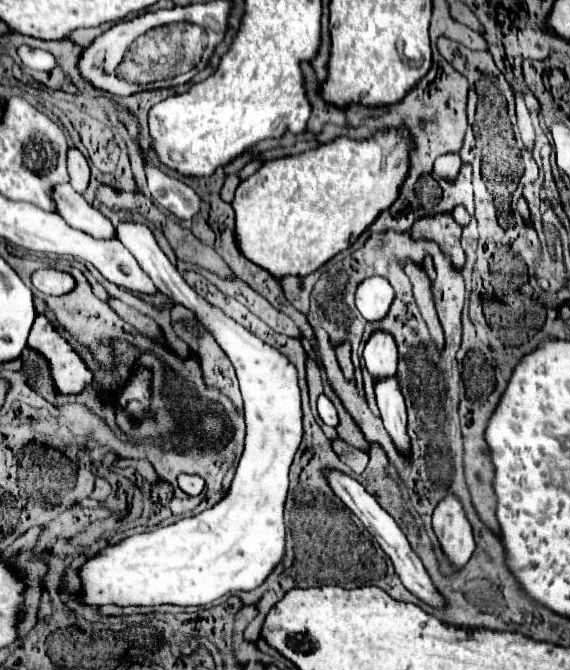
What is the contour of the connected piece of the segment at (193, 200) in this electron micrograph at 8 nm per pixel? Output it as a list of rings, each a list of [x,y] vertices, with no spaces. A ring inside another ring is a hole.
[[[146,164],[146,176],[150,194],[162,208],[172,212],[180,220],[190,220],[198,214],[200,198],[188,184],[148,164]]]

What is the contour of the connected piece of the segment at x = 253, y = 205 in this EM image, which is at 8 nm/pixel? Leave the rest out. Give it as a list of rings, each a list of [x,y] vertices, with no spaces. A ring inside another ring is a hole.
[[[398,128],[376,132],[372,138],[362,142],[336,138],[332,144],[322,144],[316,150],[266,162],[254,176],[246,178],[236,188],[232,208],[236,212],[234,238],[238,250],[246,260],[264,268],[278,280],[282,280],[284,274],[312,274],[332,256],[346,250],[374,222],[374,218],[378,218],[378,214],[398,198],[398,190],[408,174],[408,152],[412,148],[410,132]]]

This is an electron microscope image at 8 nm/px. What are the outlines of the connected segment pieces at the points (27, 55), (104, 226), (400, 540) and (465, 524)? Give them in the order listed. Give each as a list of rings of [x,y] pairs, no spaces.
[[[20,46],[18,48],[18,56],[20,56],[24,66],[34,68],[34,70],[52,70],[52,68],[56,68],[54,56],[50,52],[46,52],[46,50],[36,50],[36,48],[30,48],[30,46]]]
[[[70,184],[56,186],[50,198],[54,198],[54,204],[58,206],[58,214],[72,228],[84,230],[94,238],[114,238],[116,236],[116,228],[112,226],[112,222],[106,216],[102,216],[98,210],[94,210],[82,198],[82,194],[78,194]]]
[[[326,470],[326,476],[328,476],[328,482],[330,482],[334,494],[362,520],[362,524],[368,528],[368,532],[376,538],[376,542],[382,546],[382,550],[390,556],[390,560],[394,562],[396,574],[400,576],[402,584],[404,584],[412,594],[416,594],[420,600],[428,602],[430,606],[442,608],[442,606],[444,606],[444,598],[442,598],[442,596],[438,594],[438,590],[434,588],[434,584],[432,584],[428,572],[424,570],[420,558],[418,558],[418,556],[414,554],[414,550],[410,548],[410,544],[408,544],[404,532],[400,530],[400,526],[396,524],[396,520],[394,520],[390,514],[386,514],[386,510],[380,508],[380,504],[376,502],[376,498],[370,496],[370,494],[366,492],[366,488],[364,488],[360,482],[356,482],[354,478],[350,478],[350,476],[342,474],[342,472],[336,472],[336,470]]]
[[[448,494],[438,502],[438,506],[434,508],[432,526],[444,554],[452,564],[462,568],[474,552],[474,536],[462,502],[456,494]]]

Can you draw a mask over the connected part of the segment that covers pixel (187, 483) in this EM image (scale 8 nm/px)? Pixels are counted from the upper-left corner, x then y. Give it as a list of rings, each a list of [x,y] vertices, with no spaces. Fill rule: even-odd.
[[[184,474],[184,476],[178,478],[178,486],[188,496],[198,496],[204,490],[204,480],[200,476],[188,476],[188,474]]]

